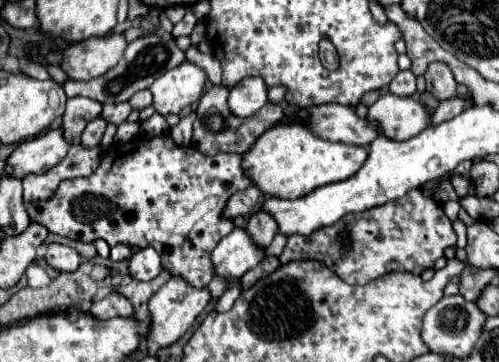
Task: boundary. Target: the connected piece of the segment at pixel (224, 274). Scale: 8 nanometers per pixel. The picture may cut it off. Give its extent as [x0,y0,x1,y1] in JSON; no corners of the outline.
[211,228,263,280]

